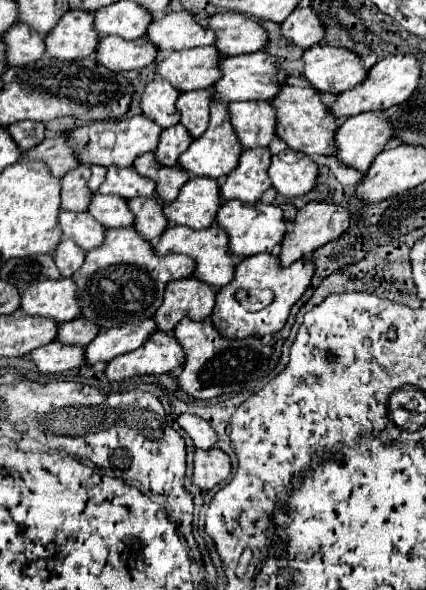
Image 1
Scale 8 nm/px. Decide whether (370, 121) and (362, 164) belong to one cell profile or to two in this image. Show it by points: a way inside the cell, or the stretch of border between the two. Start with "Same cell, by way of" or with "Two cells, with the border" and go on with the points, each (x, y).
Same cell, by way of (372, 134)

